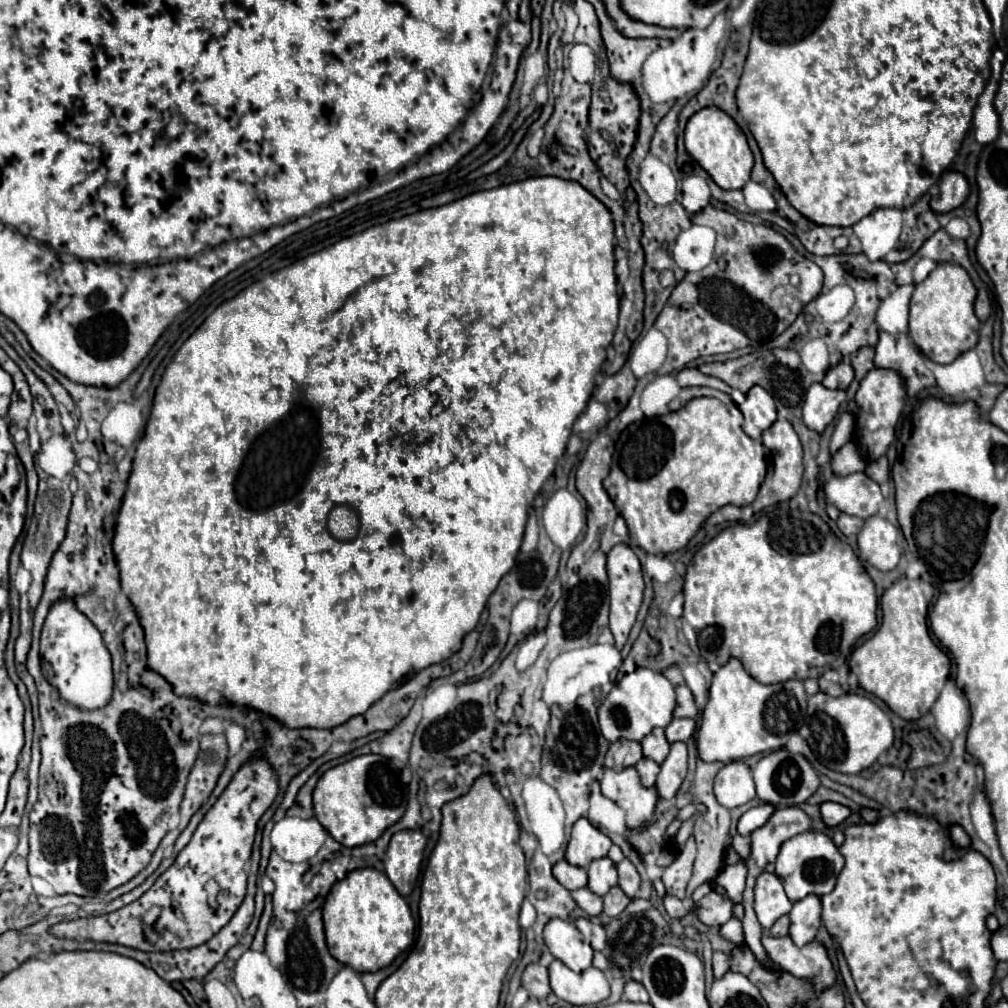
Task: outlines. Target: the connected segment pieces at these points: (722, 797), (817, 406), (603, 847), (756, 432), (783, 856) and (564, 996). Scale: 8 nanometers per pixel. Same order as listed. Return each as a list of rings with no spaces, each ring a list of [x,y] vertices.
[[[732,761],[724,765],[714,779],[714,795],[726,809],[744,805],[756,797],[750,767],[742,761]]]
[[[814,383],[808,389],[804,405],[802,405],[806,427],[822,433],[834,421],[844,399],[846,399],[844,391],[838,391],[838,389],[832,391],[832,389],[822,387],[822,383]]]
[[[582,817],[572,827],[564,857],[570,865],[588,867],[590,861],[606,857],[610,845],[612,841],[600,829],[596,829],[588,819]]]
[[[752,387],[746,393],[746,401],[740,405],[744,415],[744,433],[752,439],[760,439],[760,435],[776,421],[776,403],[772,395],[762,387]]]
[[[806,831],[796,837],[790,837],[782,843],[778,859],[776,859],[776,875],[784,883],[784,891],[792,903],[804,899],[806,895],[826,895],[834,889],[836,877],[844,867],[844,857],[830,837],[818,831]]]
[[[554,959],[548,967],[548,973],[556,997],[570,1005],[576,1007],[596,1005],[610,995],[610,983],[606,975],[596,967],[588,967],[580,973],[574,973],[562,961]]]

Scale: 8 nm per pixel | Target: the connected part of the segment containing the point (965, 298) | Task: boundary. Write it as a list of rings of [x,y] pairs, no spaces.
[[[940,263],[922,283],[916,285],[910,301],[910,339],[936,363],[952,363],[960,353],[976,347],[980,321],[974,315],[976,287],[964,267]]]

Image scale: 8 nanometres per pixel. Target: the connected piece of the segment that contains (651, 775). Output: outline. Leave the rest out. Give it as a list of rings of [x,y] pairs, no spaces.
[[[640,759],[636,763],[636,771],[640,773],[640,779],[642,779],[642,785],[644,787],[654,787],[656,783],[656,777],[658,777],[658,771],[660,771],[660,765],[652,759]]]

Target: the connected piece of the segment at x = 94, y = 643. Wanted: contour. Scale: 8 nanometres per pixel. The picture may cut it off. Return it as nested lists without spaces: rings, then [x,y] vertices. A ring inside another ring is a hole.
[[[60,597],[50,607],[42,629],[40,655],[42,673],[68,703],[80,709],[100,709],[110,701],[114,689],[110,653],[104,647],[100,631],[76,607],[72,597]]]

